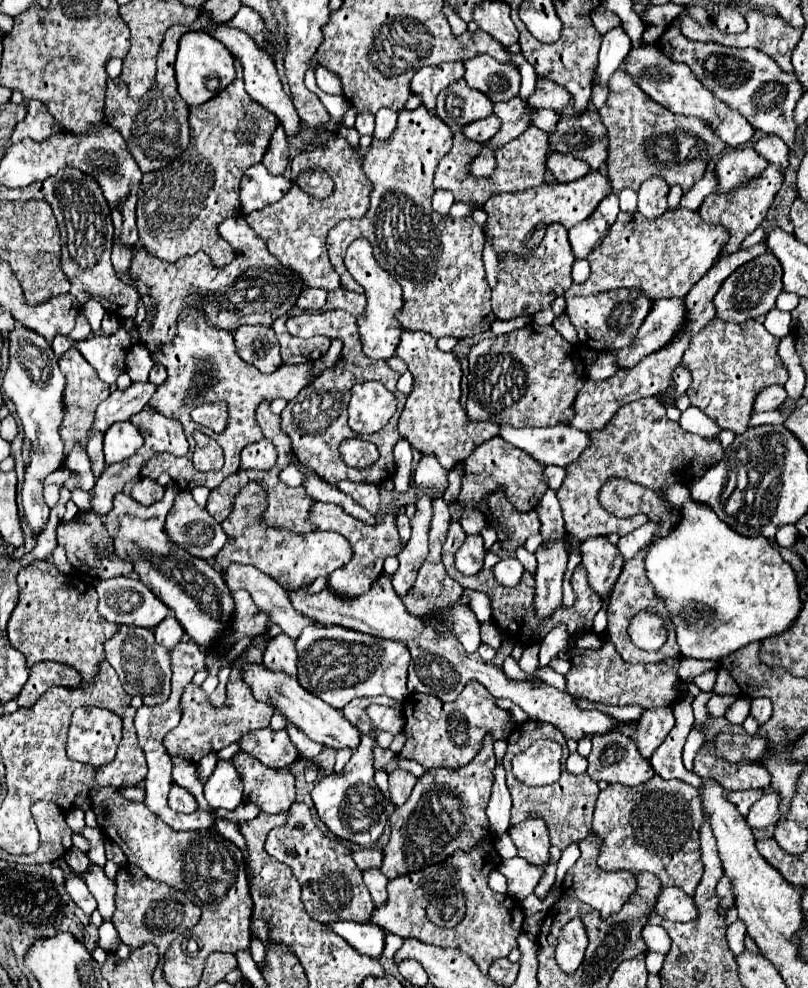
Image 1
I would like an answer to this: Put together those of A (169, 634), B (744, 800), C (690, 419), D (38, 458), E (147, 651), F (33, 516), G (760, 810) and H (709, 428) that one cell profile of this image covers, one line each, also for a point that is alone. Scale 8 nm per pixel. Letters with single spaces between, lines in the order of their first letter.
A
B
C H
D F
E
G

